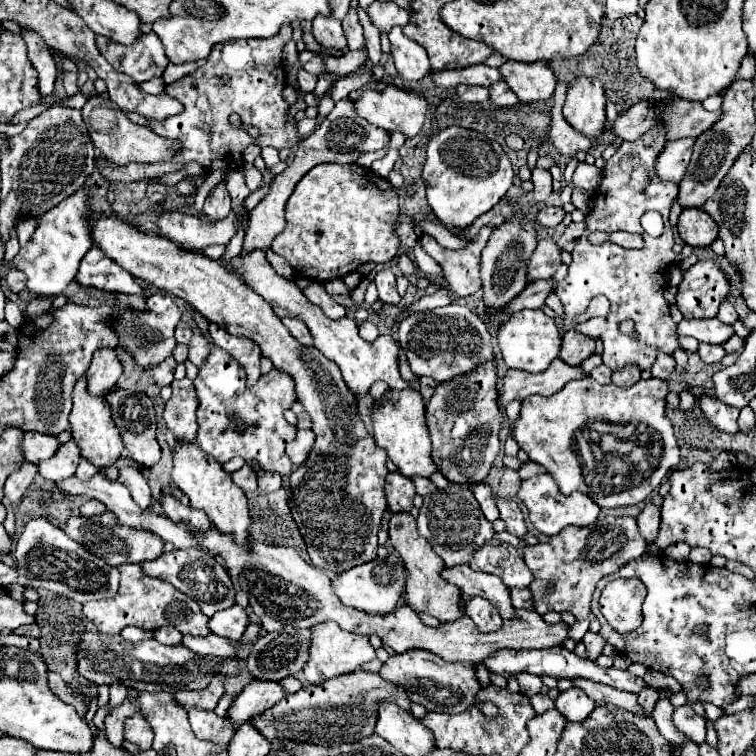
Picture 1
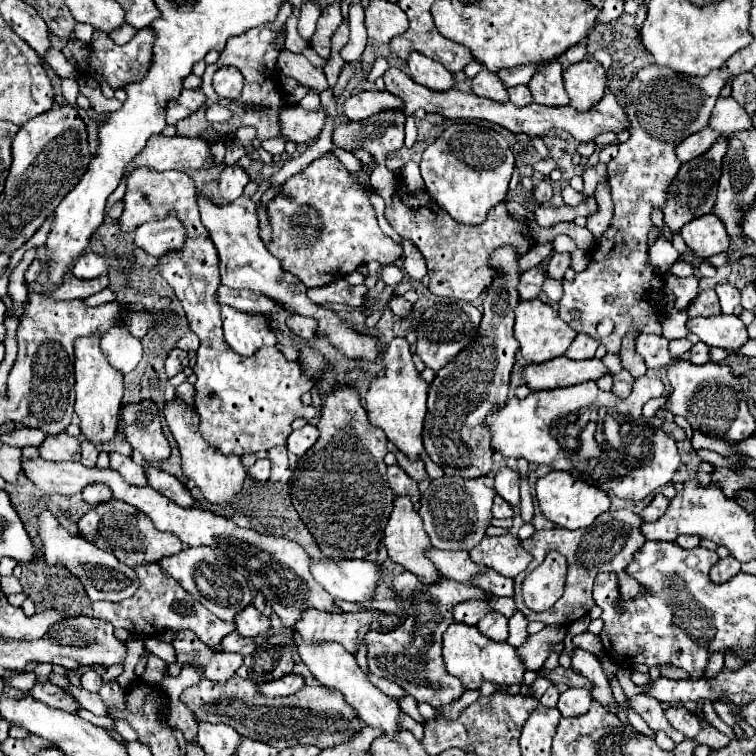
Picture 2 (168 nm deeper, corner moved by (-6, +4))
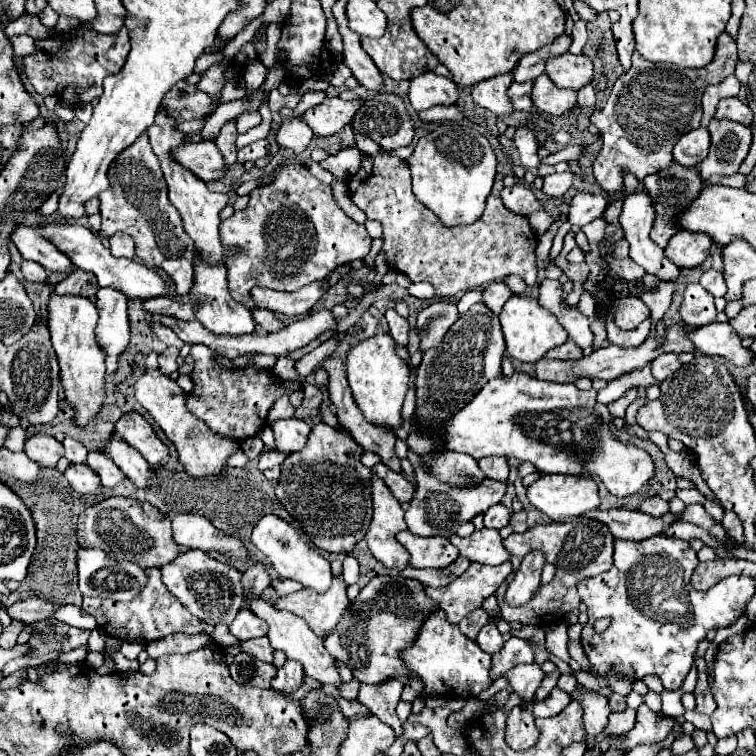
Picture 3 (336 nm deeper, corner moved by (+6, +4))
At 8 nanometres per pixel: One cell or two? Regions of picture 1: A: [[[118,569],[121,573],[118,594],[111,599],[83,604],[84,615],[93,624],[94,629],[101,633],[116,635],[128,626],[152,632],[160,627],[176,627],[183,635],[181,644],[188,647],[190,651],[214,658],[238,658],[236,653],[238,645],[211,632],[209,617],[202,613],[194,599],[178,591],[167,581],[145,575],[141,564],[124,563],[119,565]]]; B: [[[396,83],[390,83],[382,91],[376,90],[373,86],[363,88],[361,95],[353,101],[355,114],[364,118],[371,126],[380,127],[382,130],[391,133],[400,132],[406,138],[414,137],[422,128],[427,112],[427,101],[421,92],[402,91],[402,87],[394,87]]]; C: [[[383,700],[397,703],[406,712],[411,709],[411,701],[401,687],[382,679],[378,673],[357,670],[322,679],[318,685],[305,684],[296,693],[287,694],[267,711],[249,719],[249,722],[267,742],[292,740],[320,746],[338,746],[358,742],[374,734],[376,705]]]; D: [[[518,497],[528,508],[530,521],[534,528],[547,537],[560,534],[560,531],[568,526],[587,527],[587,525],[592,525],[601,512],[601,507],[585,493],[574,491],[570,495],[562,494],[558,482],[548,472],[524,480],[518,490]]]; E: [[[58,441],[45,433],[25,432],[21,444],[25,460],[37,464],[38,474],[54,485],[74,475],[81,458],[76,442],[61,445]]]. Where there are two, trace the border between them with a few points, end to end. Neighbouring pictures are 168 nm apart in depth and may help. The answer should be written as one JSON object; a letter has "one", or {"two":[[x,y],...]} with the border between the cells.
{"A":{"two":[[211,632],[201,637],[191,634],[183,635]]},"B":"one","C":"one","D":"one","E":{"two":[[60,445],[48,458],[42,459],[37,464]]}}

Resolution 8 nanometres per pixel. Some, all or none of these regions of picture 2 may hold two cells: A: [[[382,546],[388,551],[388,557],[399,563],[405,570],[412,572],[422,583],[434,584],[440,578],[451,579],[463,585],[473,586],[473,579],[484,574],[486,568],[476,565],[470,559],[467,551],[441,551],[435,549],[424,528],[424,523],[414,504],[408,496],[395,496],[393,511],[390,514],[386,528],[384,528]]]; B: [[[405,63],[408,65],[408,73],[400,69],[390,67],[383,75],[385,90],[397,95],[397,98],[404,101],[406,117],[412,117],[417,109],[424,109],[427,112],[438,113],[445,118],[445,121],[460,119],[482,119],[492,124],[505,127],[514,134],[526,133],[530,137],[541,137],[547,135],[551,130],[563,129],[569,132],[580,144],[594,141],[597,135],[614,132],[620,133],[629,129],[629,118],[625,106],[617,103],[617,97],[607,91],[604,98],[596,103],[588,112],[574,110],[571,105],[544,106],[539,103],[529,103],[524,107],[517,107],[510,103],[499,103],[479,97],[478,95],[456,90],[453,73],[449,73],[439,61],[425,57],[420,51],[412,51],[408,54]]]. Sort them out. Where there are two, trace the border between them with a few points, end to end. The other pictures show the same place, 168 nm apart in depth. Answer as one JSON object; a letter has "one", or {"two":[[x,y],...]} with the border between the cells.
{"A":{"two":[[432,546],[426,552],[426,556],[443,577]]},"B":{"two":[[408,73],[412,79],[431,90],[453,88]]}}

